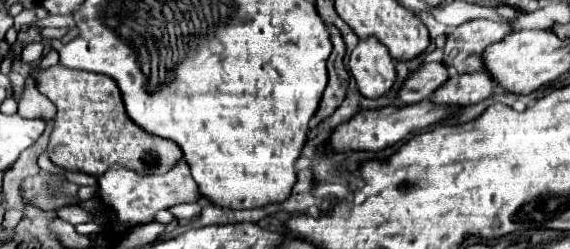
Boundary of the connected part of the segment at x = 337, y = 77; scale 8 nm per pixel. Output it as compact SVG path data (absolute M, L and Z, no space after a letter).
M329 26L329 32L331 32L331 42L333 42L333 52L327 60L327 72L329 72L329 84L323 92L323 98L321 98L321 104L319 104L319 110L317 110L317 118L327 118L331 116L337 106L343 102L345 98L345 92L347 92L347 86L349 86L349 72L345 70L345 64L343 64L343 56L345 56L345 42L339 34L339 30L335 26Z

